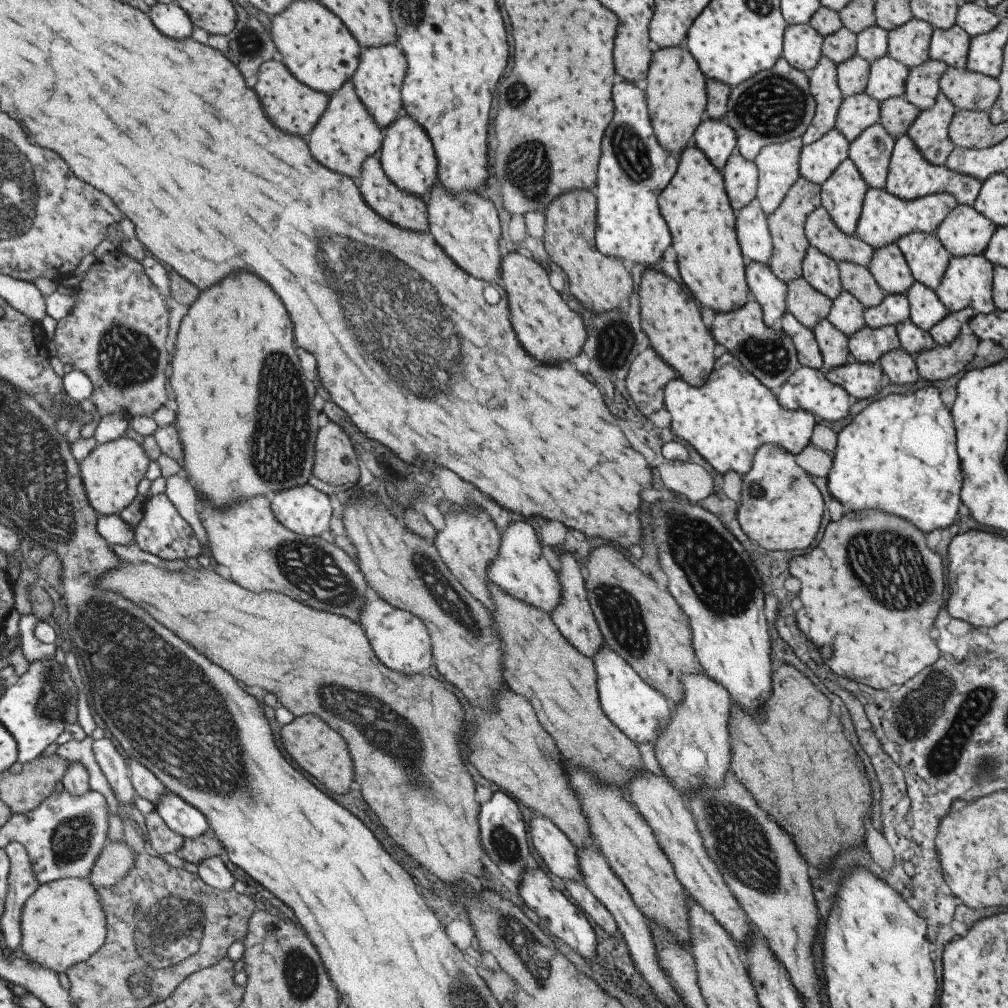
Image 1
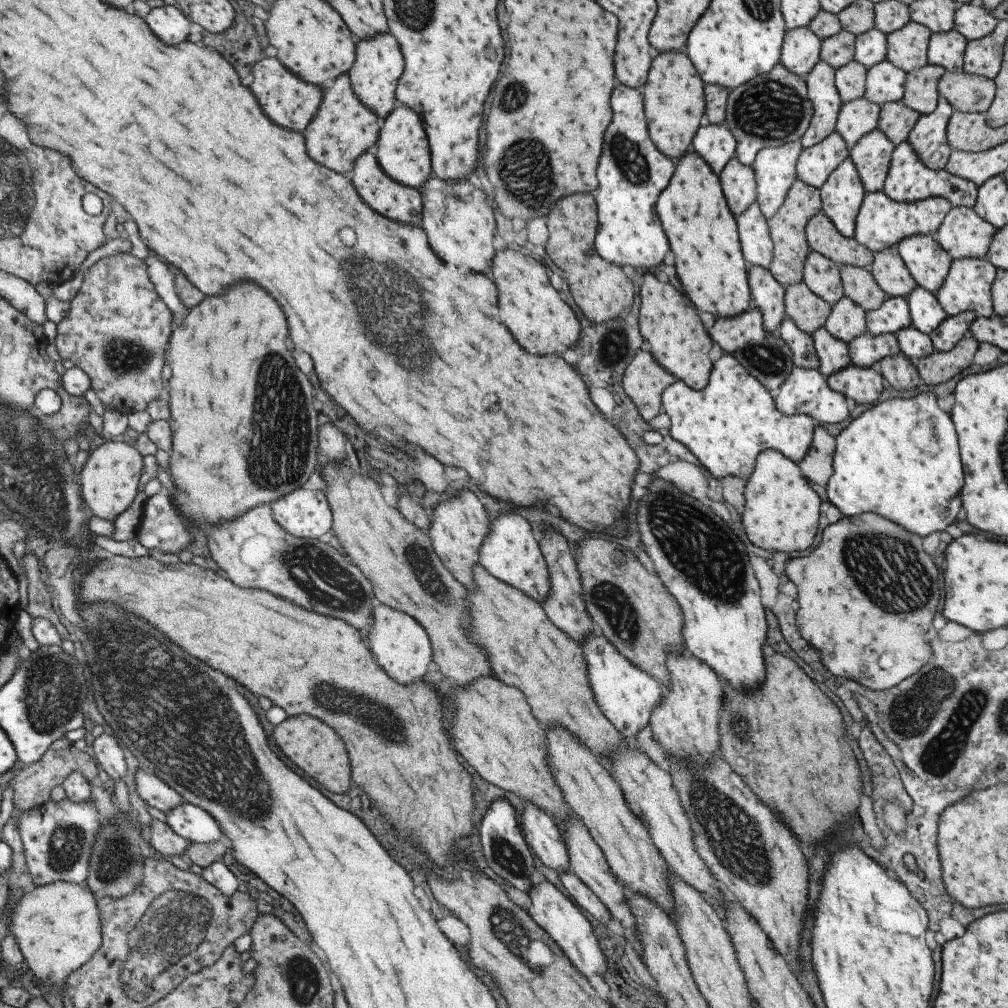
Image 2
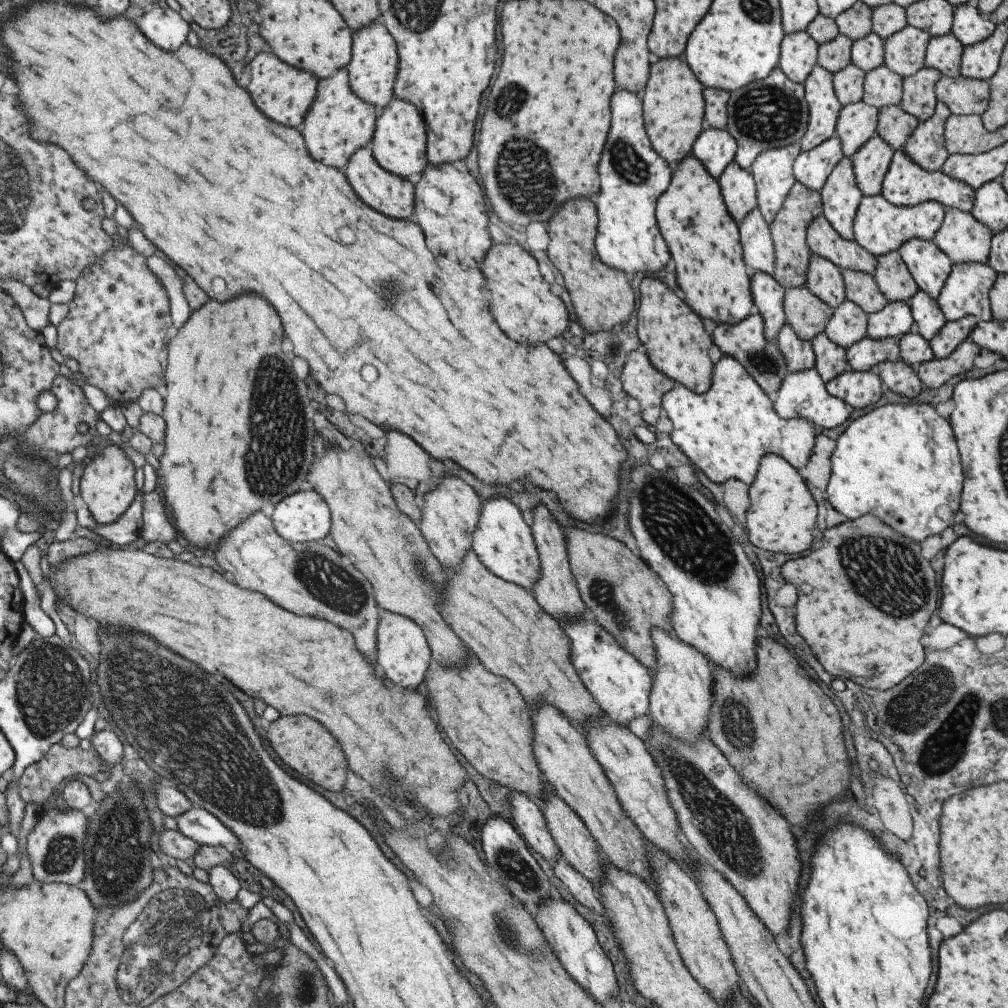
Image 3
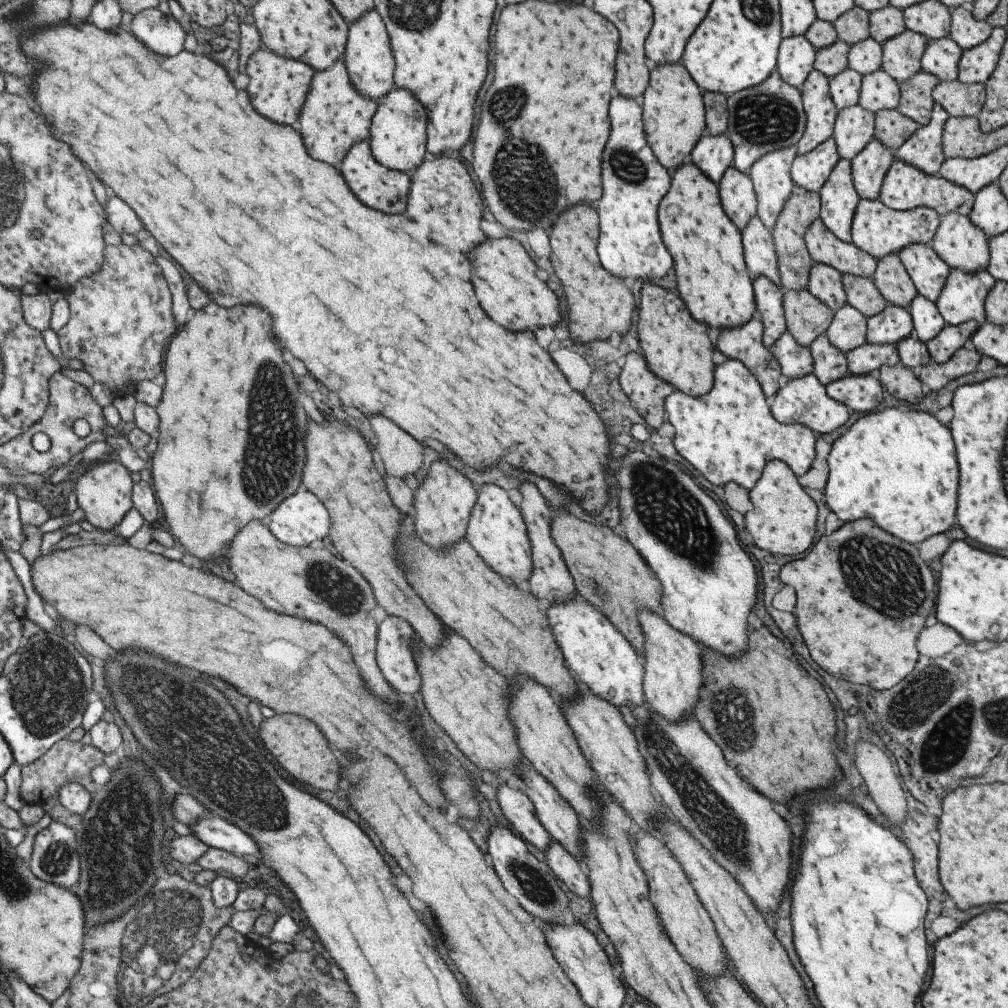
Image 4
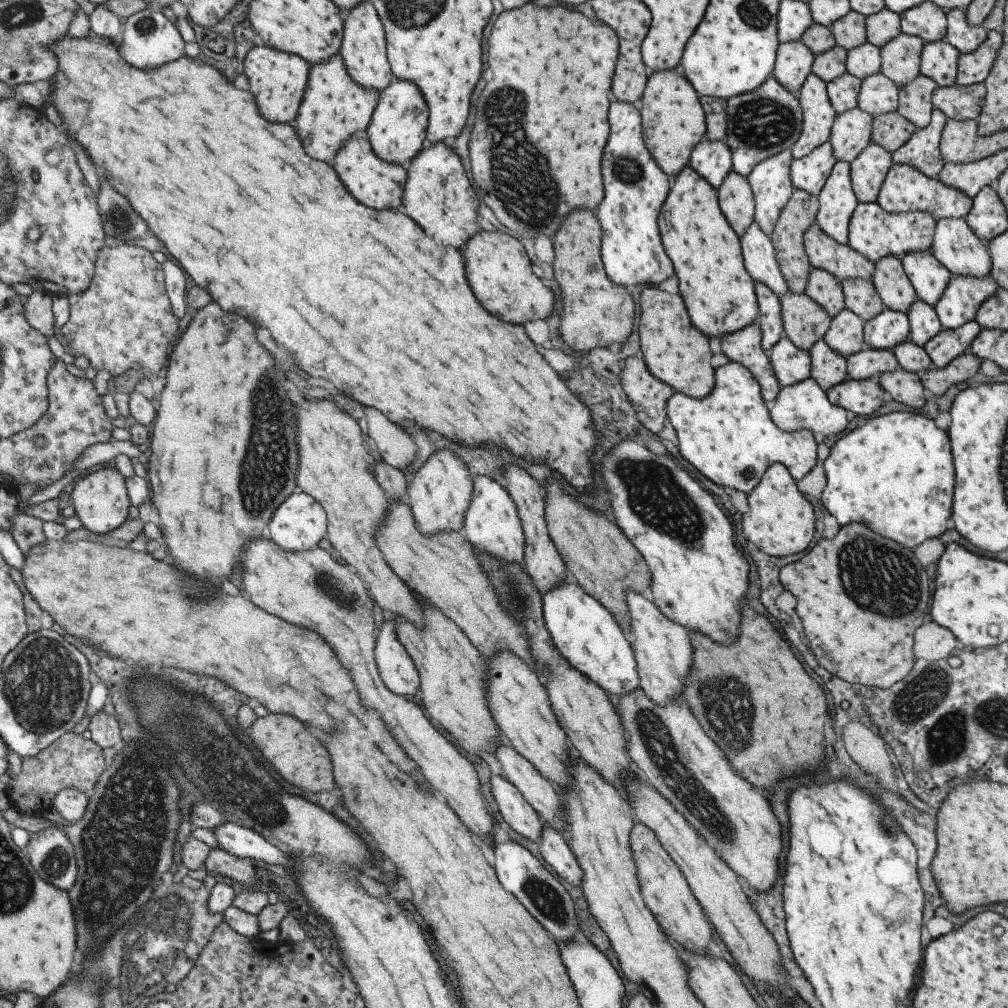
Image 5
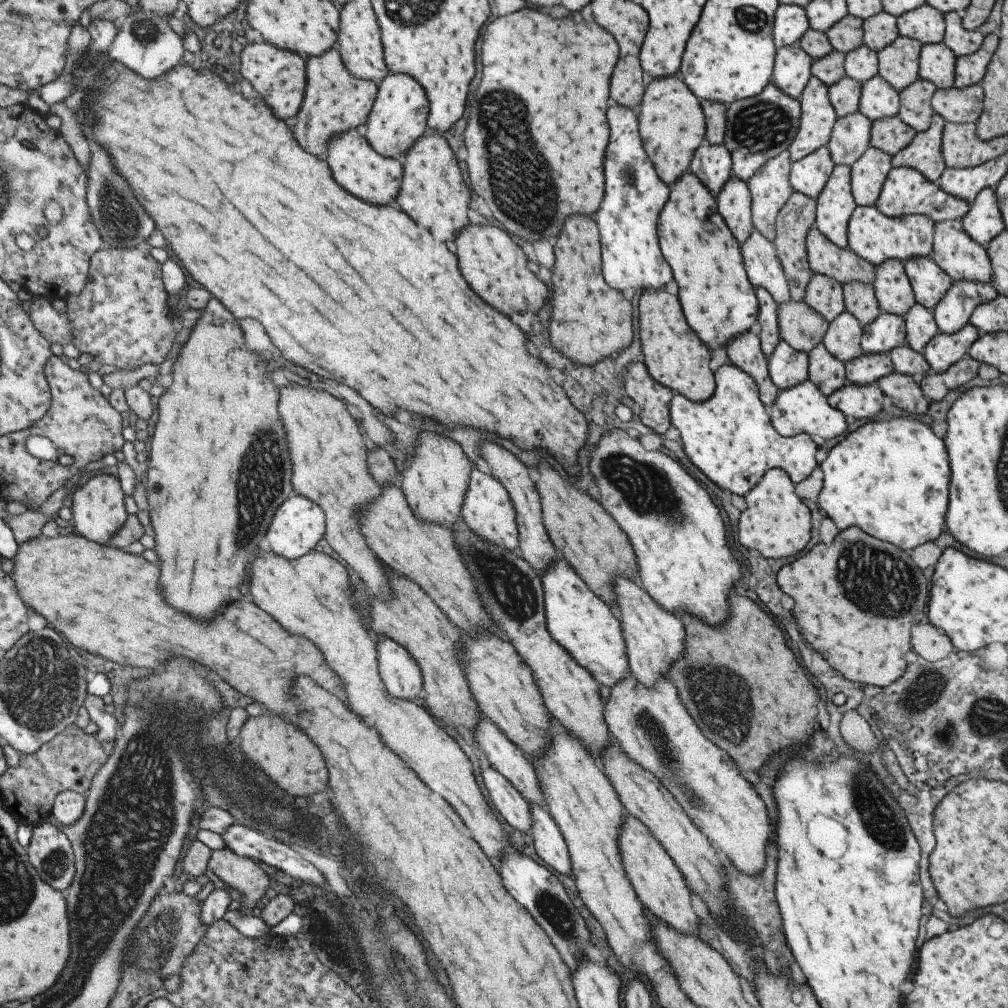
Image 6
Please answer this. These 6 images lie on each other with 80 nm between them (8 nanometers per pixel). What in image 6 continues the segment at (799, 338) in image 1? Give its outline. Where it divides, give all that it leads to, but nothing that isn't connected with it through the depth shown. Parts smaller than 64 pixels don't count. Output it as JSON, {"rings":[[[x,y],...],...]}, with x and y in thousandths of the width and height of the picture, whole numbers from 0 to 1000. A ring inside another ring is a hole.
{"rings":[[[774,337],[760,357],[763,376],[772,388],[790,383],[802,376],[800,351],[787,347],[777,337]]]}

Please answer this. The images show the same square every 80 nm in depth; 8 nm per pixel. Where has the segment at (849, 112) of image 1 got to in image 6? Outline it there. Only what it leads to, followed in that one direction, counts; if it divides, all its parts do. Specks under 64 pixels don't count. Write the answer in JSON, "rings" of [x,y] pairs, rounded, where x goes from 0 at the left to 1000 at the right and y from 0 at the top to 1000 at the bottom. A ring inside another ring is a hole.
{"rings":[[[851,110],[829,117],[819,144],[827,164],[843,165],[854,156],[861,147],[863,123]]]}

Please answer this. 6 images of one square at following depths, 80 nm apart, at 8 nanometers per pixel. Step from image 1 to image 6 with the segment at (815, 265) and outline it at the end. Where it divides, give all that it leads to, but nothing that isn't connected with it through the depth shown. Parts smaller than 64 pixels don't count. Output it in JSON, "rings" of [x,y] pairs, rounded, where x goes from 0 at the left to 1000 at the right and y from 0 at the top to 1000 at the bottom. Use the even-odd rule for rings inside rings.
{"rings":[[[806,272],[798,291],[797,300],[805,308],[809,308],[813,313],[816,313],[821,321],[838,309],[835,284],[814,272]]]}

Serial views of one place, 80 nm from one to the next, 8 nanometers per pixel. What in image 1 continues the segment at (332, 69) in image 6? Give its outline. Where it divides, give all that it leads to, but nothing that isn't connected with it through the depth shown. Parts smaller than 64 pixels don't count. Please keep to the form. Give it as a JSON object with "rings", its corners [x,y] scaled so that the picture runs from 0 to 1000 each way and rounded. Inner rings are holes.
{"rings":[[[347,79],[326,95],[324,107],[305,135],[307,151],[322,167],[353,180],[359,174],[359,161],[374,154],[379,142],[379,129],[356,99]]]}

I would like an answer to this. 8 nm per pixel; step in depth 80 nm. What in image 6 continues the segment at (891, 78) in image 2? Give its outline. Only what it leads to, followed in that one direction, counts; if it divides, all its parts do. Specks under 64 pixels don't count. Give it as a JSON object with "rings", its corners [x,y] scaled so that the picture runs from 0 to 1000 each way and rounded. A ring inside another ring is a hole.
{"rings":[[[866,75],[863,79],[854,83],[851,98],[851,111],[856,113],[856,116],[859,116],[863,121],[891,114],[891,106],[891,91],[881,82],[878,82],[874,75]]]}

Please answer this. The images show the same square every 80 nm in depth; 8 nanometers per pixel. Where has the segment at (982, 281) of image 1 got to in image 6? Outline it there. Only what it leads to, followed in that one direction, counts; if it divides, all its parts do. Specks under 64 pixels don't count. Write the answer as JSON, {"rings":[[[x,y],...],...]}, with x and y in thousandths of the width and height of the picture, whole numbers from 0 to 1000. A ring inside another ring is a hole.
{"rings":[[[959,278],[944,280],[932,301],[923,308],[931,328],[937,331],[950,329],[960,321],[961,313],[968,305],[983,300],[988,294],[981,281],[973,282]]]}

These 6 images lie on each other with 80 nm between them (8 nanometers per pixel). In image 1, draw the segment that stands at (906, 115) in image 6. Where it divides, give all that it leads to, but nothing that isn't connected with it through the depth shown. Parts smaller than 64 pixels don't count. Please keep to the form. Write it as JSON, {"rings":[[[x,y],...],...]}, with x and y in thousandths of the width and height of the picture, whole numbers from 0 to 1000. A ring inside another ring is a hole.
{"rings":[[[921,58],[901,68],[896,93],[898,99],[907,103],[912,110],[921,108],[933,91],[931,79],[938,66],[936,61]]]}

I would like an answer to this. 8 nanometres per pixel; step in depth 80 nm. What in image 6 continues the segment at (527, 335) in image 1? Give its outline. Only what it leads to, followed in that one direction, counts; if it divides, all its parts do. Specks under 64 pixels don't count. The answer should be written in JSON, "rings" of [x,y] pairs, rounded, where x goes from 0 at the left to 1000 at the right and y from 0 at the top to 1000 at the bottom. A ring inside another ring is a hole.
{"rings":[[[463,222],[453,230],[453,260],[455,270],[463,278],[465,286],[481,300],[487,302],[495,312],[505,313],[511,310],[531,311],[544,299],[541,282],[523,267],[523,260],[517,246],[499,228],[483,223]]]}

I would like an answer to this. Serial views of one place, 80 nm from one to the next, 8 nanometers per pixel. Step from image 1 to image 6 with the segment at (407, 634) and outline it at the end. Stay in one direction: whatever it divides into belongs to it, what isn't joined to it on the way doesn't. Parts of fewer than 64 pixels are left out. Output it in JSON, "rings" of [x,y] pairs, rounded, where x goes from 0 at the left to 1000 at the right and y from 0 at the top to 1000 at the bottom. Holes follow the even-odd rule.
{"rings":[[[378,632],[373,638],[373,653],[382,686],[394,693],[412,693],[419,684],[419,674],[407,650],[390,635]]]}

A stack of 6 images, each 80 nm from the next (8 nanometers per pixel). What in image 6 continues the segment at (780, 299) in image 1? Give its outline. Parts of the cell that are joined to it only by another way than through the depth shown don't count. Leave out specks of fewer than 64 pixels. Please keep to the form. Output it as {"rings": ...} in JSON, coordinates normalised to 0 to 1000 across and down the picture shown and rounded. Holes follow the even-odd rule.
{"rings":[[[757,286],[748,288],[752,306],[749,320],[750,333],[754,338],[755,350],[761,355],[774,339],[771,322],[771,303]]]}

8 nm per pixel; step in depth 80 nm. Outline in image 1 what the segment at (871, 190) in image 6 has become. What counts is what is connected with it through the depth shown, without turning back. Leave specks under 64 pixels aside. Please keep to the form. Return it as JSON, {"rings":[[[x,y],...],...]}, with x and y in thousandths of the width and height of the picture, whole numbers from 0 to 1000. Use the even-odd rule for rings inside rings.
{"rings":[[[872,121],[861,125],[842,142],[841,157],[861,187],[878,187],[886,144],[887,137],[878,131]]]}

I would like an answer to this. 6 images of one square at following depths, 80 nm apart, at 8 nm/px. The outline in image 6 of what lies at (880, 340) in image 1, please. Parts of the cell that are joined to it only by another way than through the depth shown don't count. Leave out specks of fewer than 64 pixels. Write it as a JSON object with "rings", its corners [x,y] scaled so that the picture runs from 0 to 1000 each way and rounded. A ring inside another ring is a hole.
{"rings":[[[880,350],[859,351],[837,361],[839,380],[862,382],[887,369]]]}

